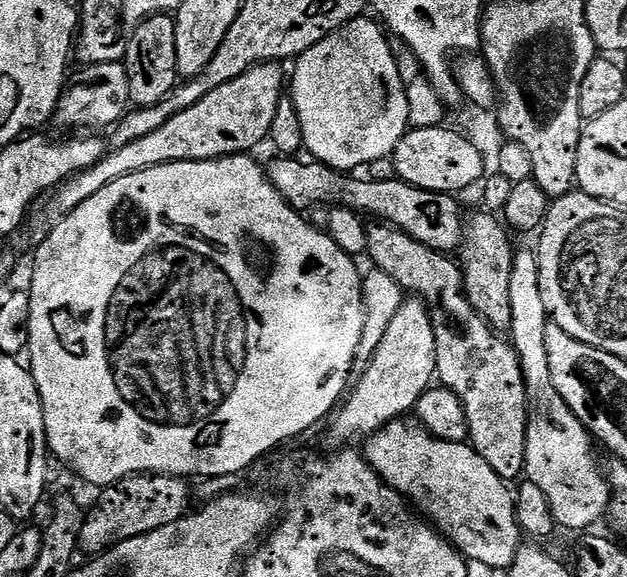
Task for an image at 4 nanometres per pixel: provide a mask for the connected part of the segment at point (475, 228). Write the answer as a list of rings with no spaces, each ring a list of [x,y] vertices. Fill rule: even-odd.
[[[489,212],[480,213],[468,215],[459,265],[465,275],[465,293],[475,312],[479,312],[494,330],[505,332],[511,324],[511,268],[515,245],[500,217]]]

